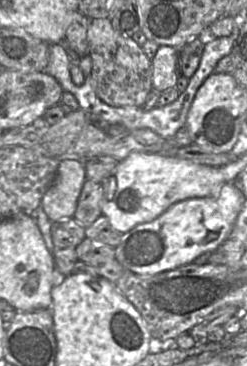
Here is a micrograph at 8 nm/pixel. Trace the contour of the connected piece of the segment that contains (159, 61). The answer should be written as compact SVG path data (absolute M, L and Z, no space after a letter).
M159 45L152 59L153 88L163 92L176 87L179 76L179 50L169 45Z

